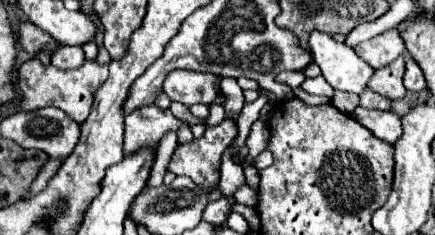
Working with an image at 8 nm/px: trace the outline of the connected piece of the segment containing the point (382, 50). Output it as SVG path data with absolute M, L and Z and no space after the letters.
M390 28L354 48L372 68L382 68L406 52L404 40L396 28Z

